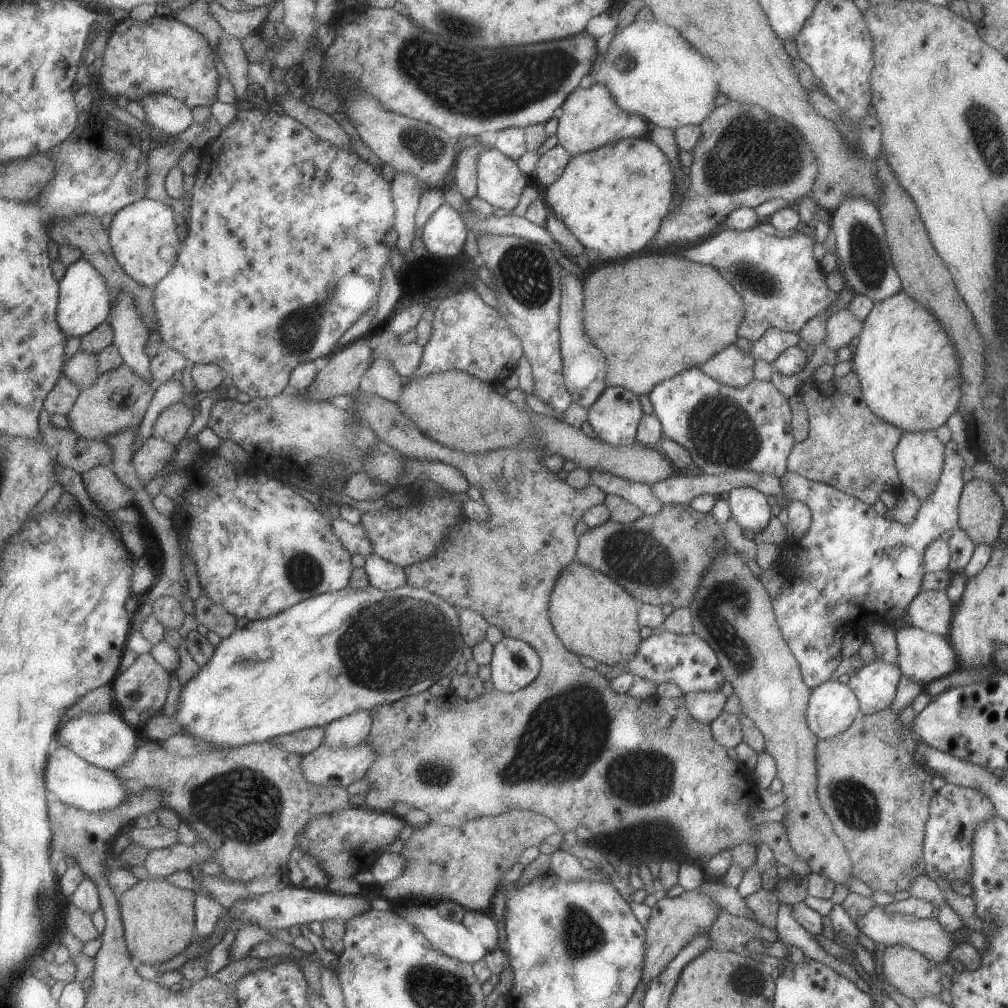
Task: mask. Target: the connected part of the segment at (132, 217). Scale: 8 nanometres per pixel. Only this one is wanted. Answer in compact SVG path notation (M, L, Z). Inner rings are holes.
M145 197L113 216L109 232L115 256L137 282L155 288L177 264L184 242L177 232L175 213L167 203Z

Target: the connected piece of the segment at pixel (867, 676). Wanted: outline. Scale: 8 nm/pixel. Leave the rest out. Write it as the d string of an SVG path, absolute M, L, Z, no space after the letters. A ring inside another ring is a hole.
M871 661L849 675L847 686L857 697L859 714L870 715L892 705L902 672L895 664Z

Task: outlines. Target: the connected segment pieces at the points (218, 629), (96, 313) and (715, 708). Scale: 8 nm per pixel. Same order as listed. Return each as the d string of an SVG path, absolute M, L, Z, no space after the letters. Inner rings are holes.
M204 589L194 603L197 623L207 626L209 630L223 639L235 634L239 628L237 626L238 618L233 616L224 606L217 604Z
M85 257L69 265L63 280L60 281L60 303L58 321L69 337L85 337L98 328L102 322L110 320L114 299L106 278Z
M721 691L685 693L683 698L688 713L695 720L707 724L723 711L722 708L726 699Z

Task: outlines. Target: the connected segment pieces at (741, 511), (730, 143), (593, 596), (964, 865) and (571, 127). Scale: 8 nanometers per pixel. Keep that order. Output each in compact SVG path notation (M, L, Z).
M748 486L731 489L727 493L730 516L741 528L751 530L755 536L763 530L771 518L767 497Z
M727 101L715 107L699 124L700 137L692 148L693 161L687 177L687 189L682 196L679 207L671 210L659 225L657 236L653 242L657 248L667 248L671 244L693 244L711 228L720 224L732 210L739 207L754 209L755 206L771 200L782 198L790 204L809 194L818 173L818 162L810 150L803 135L790 123L773 117L764 108L746 105L735 101Z
M573 560L560 570L559 576L553 583L550 590L549 615L554 633L567 650L570 650L578 657L589 656L597 663L603 662L603 664L614 666L618 662L629 662L641 640L639 638L639 629L641 627L637 624L639 604L612 578Z
M945 783L934 790L928 811L922 842L923 874L930 880L943 877L949 885L955 881L969 883L972 836L976 826L997 815L992 802L980 790Z
M603 83L573 89L559 107L558 113L560 114L556 126L558 144L571 157L621 139L639 138L647 132L645 119L638 114L625 113L620 109Z

